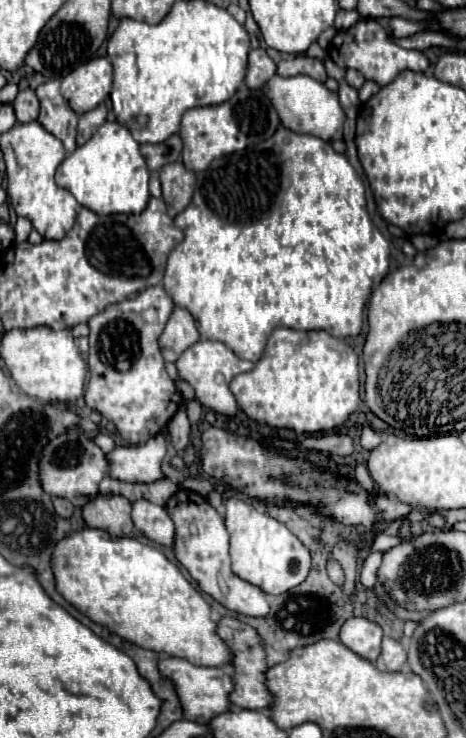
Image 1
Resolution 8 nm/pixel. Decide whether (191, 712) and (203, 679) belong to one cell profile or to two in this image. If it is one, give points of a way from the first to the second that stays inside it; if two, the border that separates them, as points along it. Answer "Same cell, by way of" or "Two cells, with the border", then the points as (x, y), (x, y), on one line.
Same cell, by way of (186, 701)

